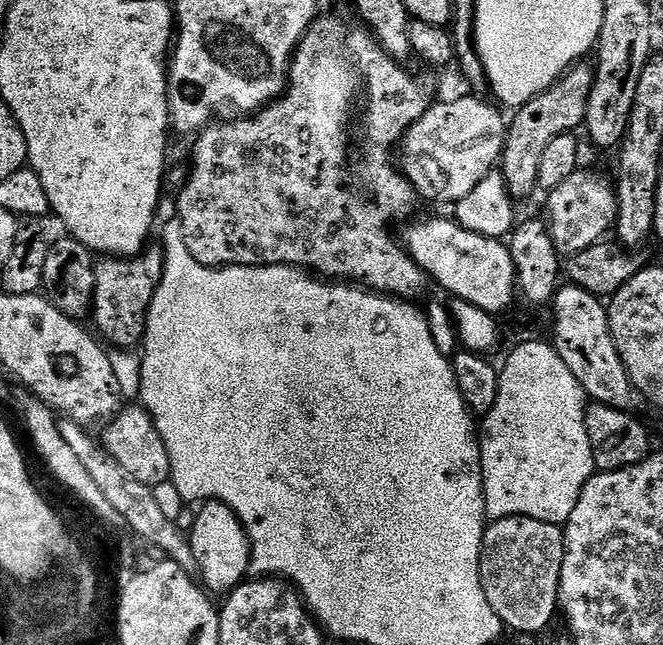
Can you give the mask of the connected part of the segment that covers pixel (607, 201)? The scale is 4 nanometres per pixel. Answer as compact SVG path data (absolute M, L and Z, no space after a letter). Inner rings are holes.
M577 170L562 182L562 186L551 189L548 196L546 223L554 246L561 257L571 258L575 252L586 250L601 243L607 232L613 231L616 222L616 189L613 181L596 172Z

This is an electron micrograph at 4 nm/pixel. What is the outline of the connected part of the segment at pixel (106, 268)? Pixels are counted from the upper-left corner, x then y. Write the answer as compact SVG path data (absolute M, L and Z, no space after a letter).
M145 247L139 256L104 258L97 263L96 289L90 316L91 319L96 319L97 329L95 328L95 331L109 345L112 343L120 348L132 348L135 344L137 347L143 341L148 307L164 273L163 247L152 247Z

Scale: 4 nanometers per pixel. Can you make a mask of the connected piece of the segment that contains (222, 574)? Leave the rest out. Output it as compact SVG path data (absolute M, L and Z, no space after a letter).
M210 500L201 503L199 508L200 513L192 524L192 532L190 531L195 567L204 575L203 583L211 593L227 594L243 584L249 575L252 545L248 542L242 522L236 517L234 510L230 510L230 506L218 500Z

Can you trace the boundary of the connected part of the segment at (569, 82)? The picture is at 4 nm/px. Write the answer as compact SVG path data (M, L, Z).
M577 62L561 74L542 94L527 100L515 109L508 124L504 139L504 154L500 157L498 171L506 178L506 184L513 200L523 202L532 191L538 188L538 170L542 154L554 138L567 132L575 133L586 118L586 106L590 102L590 90L594 90L596 69L591 63Z

